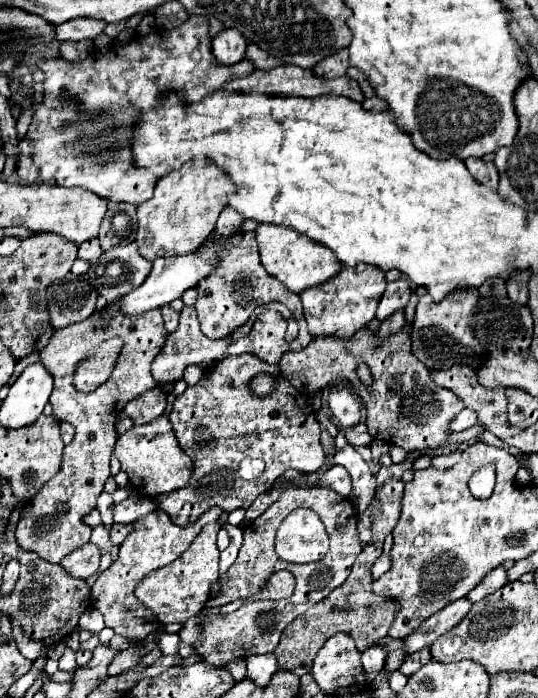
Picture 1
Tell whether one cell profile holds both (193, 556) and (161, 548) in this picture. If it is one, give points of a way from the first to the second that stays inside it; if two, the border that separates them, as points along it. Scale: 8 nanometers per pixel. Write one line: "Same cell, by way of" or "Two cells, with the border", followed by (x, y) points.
Two cells, with the border (140, 582), (147, 574), (163, 566), (168, 566), (171, 562), (179, 559), (179, 556), (193, 543), (197, 534), (207, 524), (213, 522)

